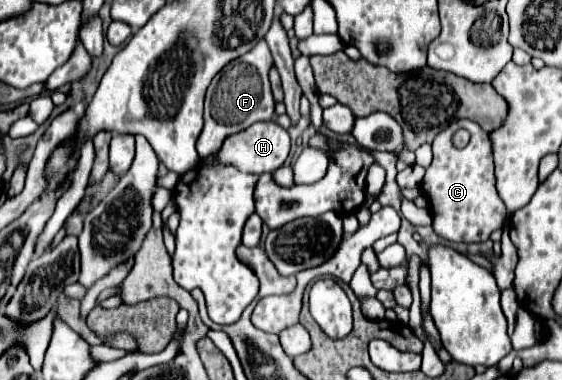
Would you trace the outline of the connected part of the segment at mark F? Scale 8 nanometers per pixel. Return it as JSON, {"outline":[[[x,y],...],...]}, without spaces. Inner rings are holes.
{"outline":[[[260,41],[252,51],[242,55],[242,59],[234,59],[212,79],[204,103],[204,129],[196,143],[196,151],[200,159],[206,159],[208,155],[216,153],[224,137],[234,135],[258,121],[270,121],[274,117],[274,99],[268,79],[272,67],[274,67],[272,53],[268,45]]]}

